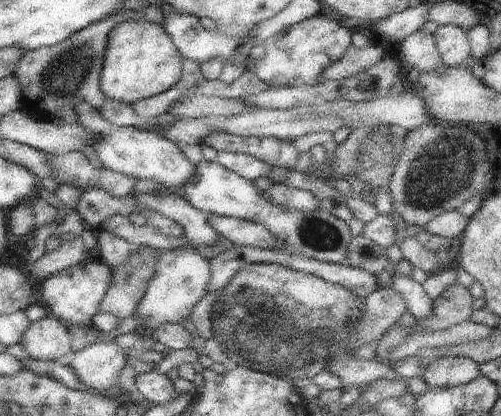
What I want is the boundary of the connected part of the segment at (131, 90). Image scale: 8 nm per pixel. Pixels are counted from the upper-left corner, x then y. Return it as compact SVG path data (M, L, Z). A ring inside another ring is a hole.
M145 19L119 23L111 32L101 87L107 99L131 103L161 94L181 78L181 54L166 29Z

